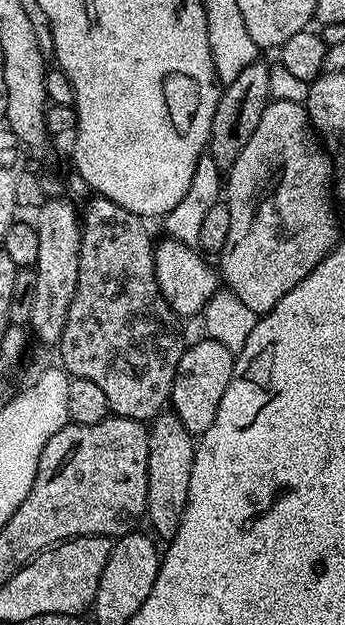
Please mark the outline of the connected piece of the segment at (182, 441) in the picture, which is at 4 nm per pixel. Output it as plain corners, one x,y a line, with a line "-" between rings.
163,411
154,418
148,429
148,495
145,520
150,520
153,536
169,543
180,527
184,507
188,503
188,483
192,479
195,438
180,423
172,411

